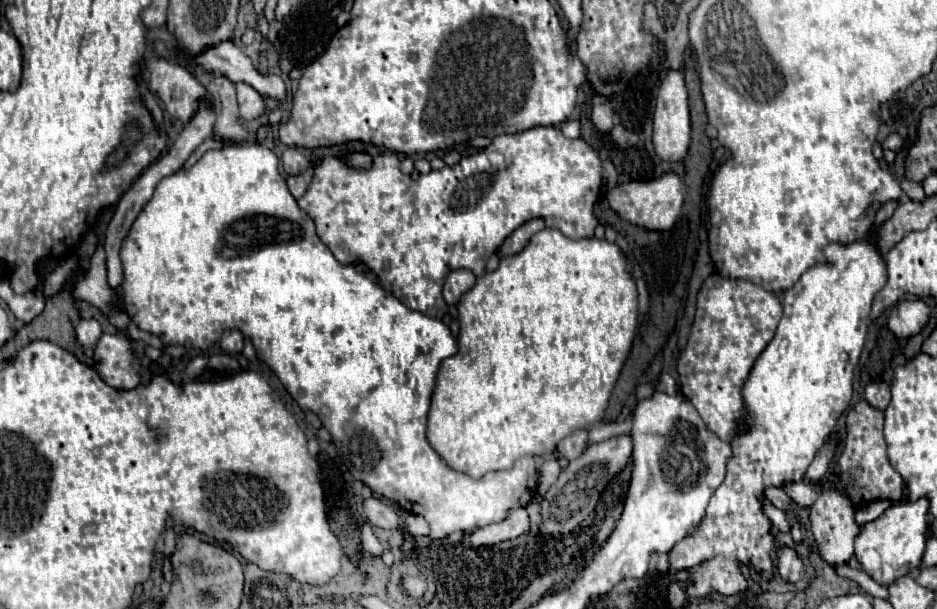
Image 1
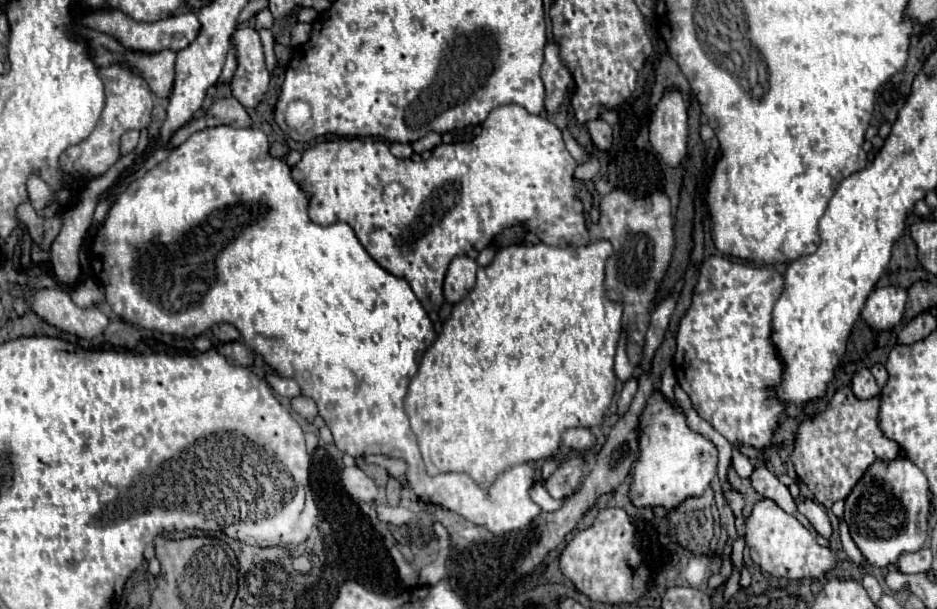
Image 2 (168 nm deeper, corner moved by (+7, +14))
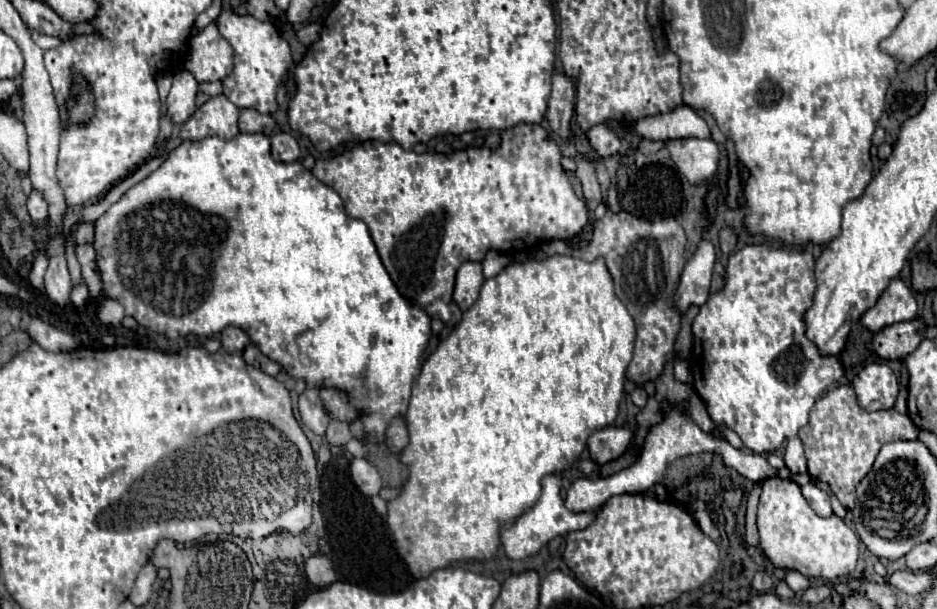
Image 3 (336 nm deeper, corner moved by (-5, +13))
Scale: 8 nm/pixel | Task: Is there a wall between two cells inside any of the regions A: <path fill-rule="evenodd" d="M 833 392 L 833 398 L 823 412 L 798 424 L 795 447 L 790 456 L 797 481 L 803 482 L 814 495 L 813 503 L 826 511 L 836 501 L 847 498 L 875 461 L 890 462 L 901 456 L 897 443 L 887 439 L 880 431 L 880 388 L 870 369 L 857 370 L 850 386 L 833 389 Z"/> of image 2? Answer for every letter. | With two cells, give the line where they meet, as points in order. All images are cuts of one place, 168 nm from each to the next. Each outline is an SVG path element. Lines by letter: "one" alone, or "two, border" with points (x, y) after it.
A: two, border (850, 385), (852, 392), (860, 398), (877, 397)

